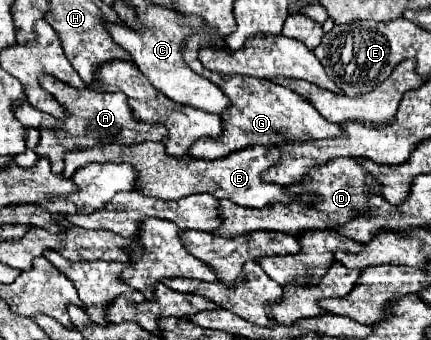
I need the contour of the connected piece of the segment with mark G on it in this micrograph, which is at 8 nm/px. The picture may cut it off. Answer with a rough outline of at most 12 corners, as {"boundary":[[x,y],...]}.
{"boundary":[[197,62],[233,102],[225,132],[197,140],[195,158],[219,160],[255,144],[339,136],[297,92],[269,80],[223,76]]}

